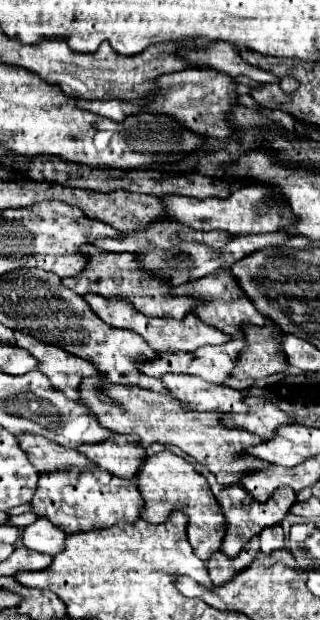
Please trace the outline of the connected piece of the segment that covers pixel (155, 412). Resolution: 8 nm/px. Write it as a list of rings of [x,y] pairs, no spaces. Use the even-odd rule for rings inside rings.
[[[83,379],[81,389],[81,401],[87,407],[93,407],[97,419],[101,425],[105,425],[113,433],[125,433],[125,435],[141,435],[143,447],[149,447],[151,443],[163,443],[163,445],[175,445],[183,453],[191,455],[197,463],[205,465],[221,485],[233,485],[239,483],[241,477],[247,473],[255,473],[261,469],[267,469],[269,463],[261,461],[259,457],[253,457],[247,453],[249,447],[261,445],[267,439],[257,437],[253,433],[247,433],[239,427],[227,427],[221,419],[223,413],[219,411],[183,411],[177,409],[181,403],[177,403],[167,393],[155,393],[139,387],[123,387],[123,385],[107,385],[103,381],[95,379]],[[99,387],[103,387],[103,393],[107,393],[113,403],[103,403],[99,399]]]

